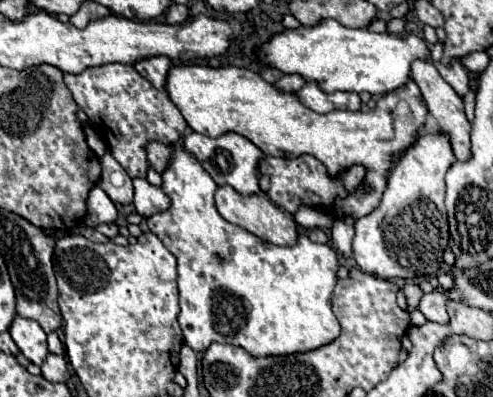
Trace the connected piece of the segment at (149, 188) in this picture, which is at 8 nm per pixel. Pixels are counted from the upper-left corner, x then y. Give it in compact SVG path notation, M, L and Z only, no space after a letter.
M135 178L133 180L133 186L135 186L133 206L137 208L137 212L141 216L153 216L153 214L157 214L161 210L167 210L171 206L169 196L161 188L149 184L147 180Z

